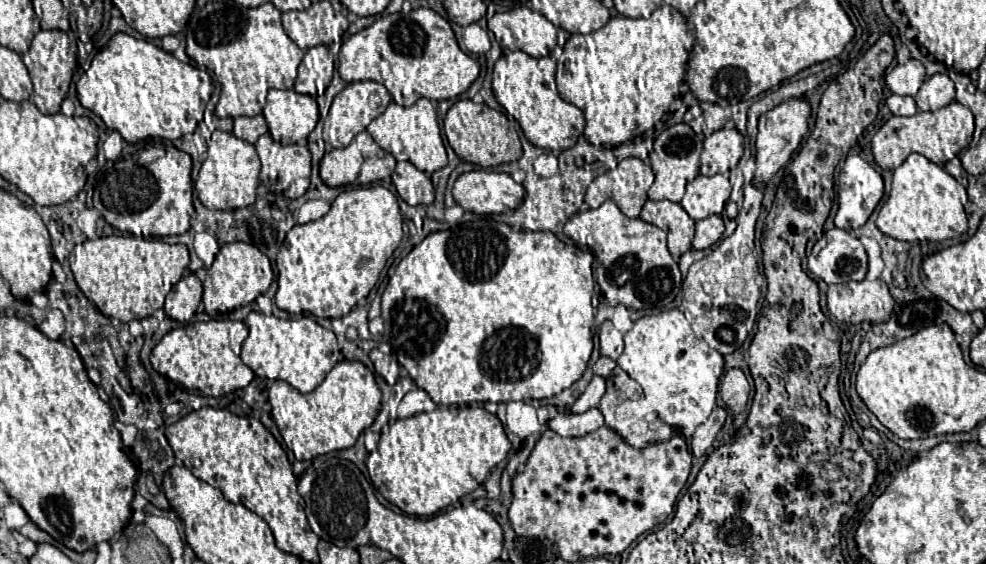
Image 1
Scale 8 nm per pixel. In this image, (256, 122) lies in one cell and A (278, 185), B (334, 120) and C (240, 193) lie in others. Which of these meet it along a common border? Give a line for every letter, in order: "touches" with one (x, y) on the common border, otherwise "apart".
A: touches (260, 136)
B: apart
C: touches (242, 139)

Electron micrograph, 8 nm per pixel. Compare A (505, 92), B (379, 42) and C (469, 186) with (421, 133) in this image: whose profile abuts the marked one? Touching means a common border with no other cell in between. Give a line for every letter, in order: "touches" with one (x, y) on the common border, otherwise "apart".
A: apart
B: touches (414, 102)
C: apart

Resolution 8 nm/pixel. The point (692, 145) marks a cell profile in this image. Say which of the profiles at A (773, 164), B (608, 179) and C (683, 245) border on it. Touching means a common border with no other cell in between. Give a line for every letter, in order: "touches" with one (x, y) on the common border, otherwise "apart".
A: apart
B: touches (652, 182)
C: touches (664, 199)

